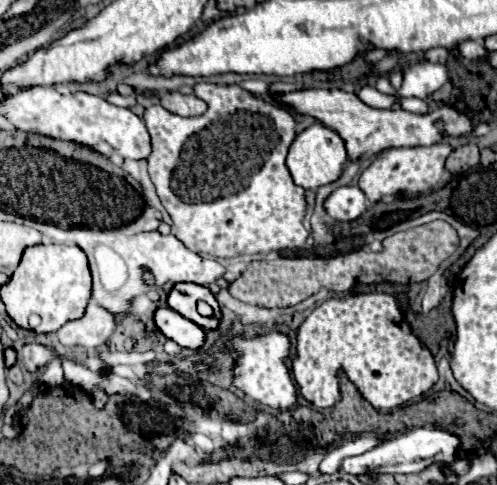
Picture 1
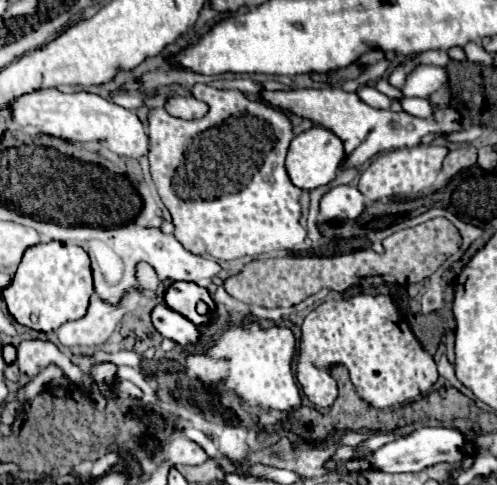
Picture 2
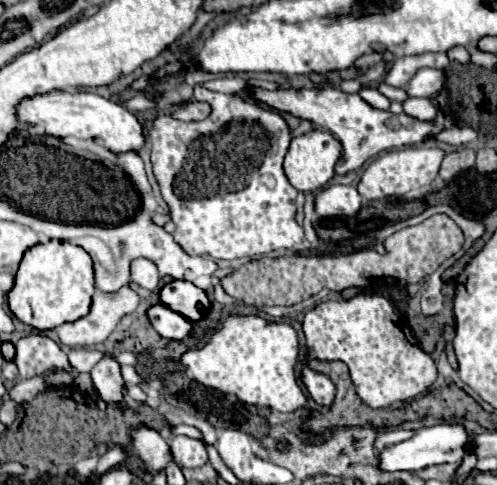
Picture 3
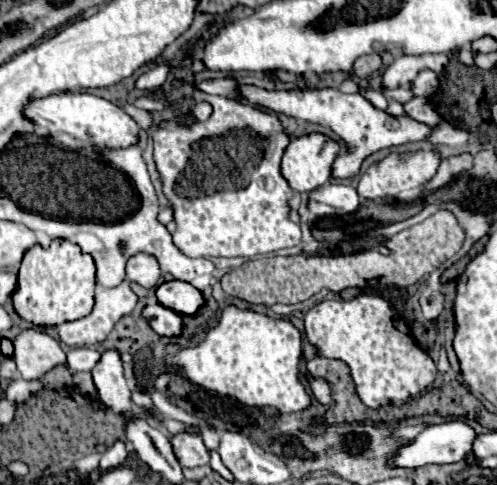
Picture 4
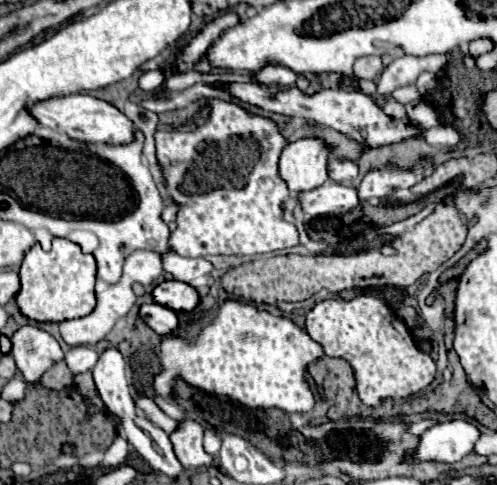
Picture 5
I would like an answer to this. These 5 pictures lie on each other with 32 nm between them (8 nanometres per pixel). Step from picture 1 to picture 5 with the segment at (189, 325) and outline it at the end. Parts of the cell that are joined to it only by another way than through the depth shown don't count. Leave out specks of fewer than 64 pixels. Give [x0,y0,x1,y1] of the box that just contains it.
[138,304,178,336]

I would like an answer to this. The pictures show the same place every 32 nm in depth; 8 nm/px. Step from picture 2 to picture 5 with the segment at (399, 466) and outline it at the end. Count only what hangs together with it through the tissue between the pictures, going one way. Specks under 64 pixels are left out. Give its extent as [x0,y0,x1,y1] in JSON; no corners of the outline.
[408,420,480,462]

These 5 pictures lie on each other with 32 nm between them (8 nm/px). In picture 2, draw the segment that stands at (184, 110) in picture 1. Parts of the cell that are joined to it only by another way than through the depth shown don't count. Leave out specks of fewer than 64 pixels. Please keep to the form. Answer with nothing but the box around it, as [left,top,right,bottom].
[166,96,208,120]

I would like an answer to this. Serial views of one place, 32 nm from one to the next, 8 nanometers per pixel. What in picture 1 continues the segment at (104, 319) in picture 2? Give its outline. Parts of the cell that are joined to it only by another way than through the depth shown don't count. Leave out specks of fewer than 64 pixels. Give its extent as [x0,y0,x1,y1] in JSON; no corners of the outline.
[58,300,116,348]

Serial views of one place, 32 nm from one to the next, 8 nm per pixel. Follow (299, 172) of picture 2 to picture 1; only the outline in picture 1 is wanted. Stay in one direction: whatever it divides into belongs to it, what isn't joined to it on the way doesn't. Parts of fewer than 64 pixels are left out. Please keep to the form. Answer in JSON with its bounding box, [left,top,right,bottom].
[286,124,348,190]

